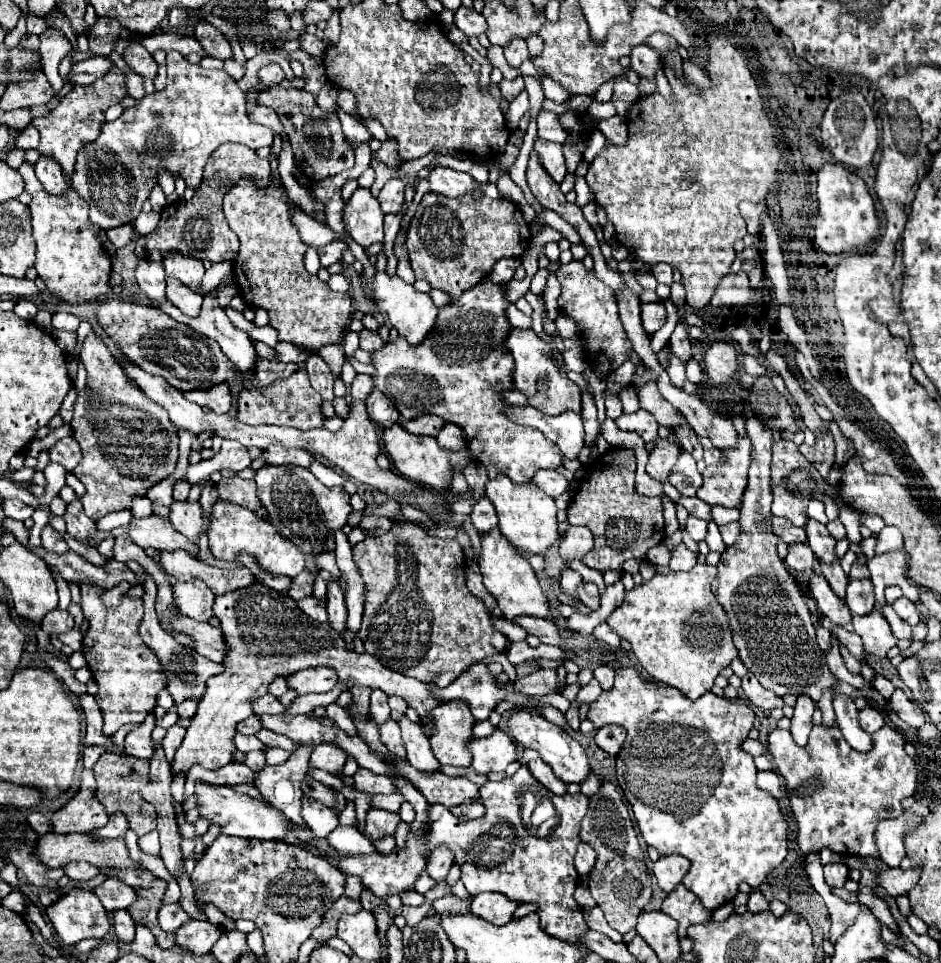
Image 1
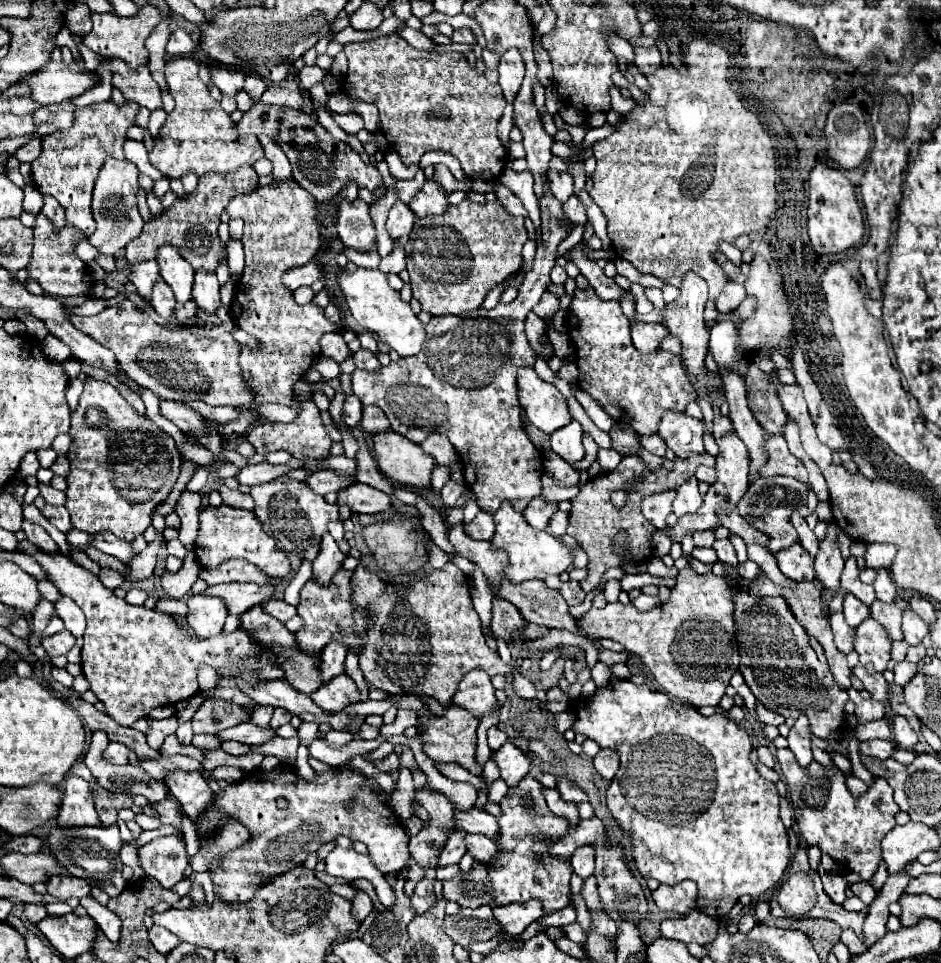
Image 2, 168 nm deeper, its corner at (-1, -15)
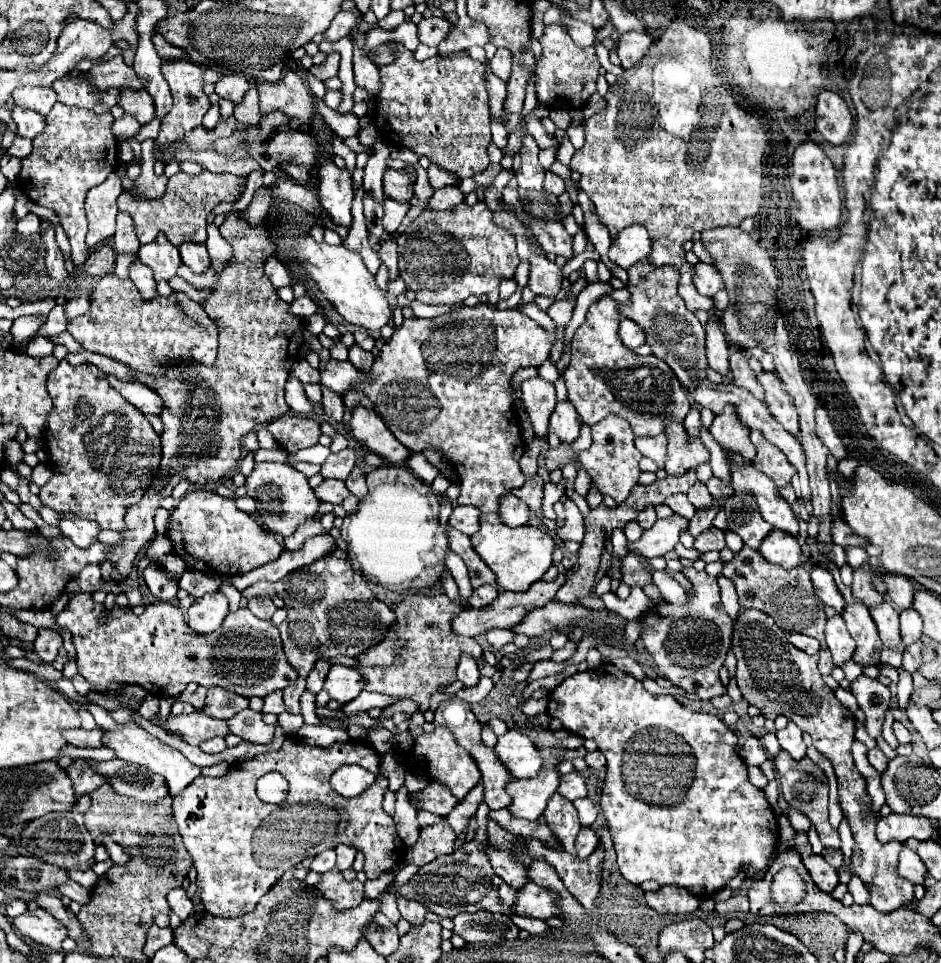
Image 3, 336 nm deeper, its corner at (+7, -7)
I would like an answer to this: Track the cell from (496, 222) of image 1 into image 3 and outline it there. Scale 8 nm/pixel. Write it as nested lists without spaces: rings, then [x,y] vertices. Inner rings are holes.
[[[462,202],[458,214],[430,214],[430,224],[418,224],[414,232],[400,234],[396,242],[400,246],[400,278],[416,292],[416,300],[432,306],[452,306],[468,296],[488,294],[488,306],[496,308],[500,280],[512,278],[520,262],[514,236],[492,222],[492,212],[482,202],[474,208]]]

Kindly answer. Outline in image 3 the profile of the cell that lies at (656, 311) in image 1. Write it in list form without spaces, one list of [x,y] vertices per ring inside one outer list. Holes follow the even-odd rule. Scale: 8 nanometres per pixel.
[[[622,320],[622,322],[620,322],[618,336],[620,336],[622,344],[624,344],[626,348],[630,348],[630,350],[634,350],[634,348],[638,348],[640,344],[644,344],[644,338],[646,338],[644,332],[642,332],[642,328],[638,328],[632,320]]]

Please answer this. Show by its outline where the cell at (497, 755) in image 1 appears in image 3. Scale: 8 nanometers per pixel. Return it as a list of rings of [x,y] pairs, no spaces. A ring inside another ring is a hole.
[[[516,730],[498,738],[496,752],[514,778],[536,778],[542,768],[542,756],[534,742]]]

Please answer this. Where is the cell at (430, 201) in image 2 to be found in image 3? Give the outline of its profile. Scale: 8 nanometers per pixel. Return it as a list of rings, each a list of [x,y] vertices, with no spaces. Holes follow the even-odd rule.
[[[386,168],[384,172],[384,194],[386,198],[398,200],[398,202],[410,202],[412,198],[412,186],[408,184],[408,172],[406,170],[392,170]]]

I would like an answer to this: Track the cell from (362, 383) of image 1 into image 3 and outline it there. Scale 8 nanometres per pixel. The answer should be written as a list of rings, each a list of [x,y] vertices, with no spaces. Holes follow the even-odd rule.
[[[322,388],[322,408],[324,408],[324,414],[334,422],[340,422],[344,416],[342,396],[336,392],[330,392],[328,388]]]

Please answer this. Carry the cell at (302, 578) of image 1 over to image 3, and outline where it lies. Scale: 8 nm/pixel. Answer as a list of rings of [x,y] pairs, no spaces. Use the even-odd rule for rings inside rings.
[[[252,598],[248,600],[248,608],[252,614],[256,614],[262,620],[270,620],[272,614],[276,612],[276,606],[270,598]]]

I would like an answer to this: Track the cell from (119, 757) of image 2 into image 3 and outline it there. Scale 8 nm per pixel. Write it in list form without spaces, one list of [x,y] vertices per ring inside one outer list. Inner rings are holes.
[[[64,730],[64,740],[80,748],[98,748],[102,742],[102,730]]]

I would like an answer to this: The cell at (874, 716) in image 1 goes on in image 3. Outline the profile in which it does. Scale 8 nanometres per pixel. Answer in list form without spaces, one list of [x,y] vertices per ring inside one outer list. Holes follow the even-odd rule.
[[[872,748],[870,752],[868,752],[868,762],[880,772],[880,774],[884,774],[886,772],[886,766],[888,766],[888,758],[882,754],[882,750],[880,748]]]

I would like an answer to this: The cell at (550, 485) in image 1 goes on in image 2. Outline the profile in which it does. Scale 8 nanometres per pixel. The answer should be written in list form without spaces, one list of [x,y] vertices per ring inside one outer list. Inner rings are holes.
[[[538,496],[526,506],[526,510],[522,514],[528,520],[528,524],[532,524],[532,528],[546,530],[548,520],[552,518],[554,512],[558,512],[558,504],[556,502],[548,502],[544,496]]]

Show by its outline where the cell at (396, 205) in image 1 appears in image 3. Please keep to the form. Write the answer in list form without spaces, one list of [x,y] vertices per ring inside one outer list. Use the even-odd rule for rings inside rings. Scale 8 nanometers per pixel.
[[[386,198],[386,202],[384,202],[384,220],[382,220],[384,222],[384,230],[386,232],[396,232],[400,222],[408,214],[408,210],[410,210],[410,204],[402,204],[402,202]]]

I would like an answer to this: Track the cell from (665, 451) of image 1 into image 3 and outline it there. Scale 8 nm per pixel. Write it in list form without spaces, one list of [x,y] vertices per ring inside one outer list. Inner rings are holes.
[[[652,506],[644,508],[644,510],[638,514],[638,524],[640,524],[642,530],[648,530],[654,522],[656,522],[656,512],[654,512]]]

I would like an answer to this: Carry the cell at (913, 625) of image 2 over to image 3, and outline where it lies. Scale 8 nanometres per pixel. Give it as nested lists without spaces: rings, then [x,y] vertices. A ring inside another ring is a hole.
[[[914,608],[900,612],[900,634],[902,634],[902,640],[904,640],[906,646],[918,642],[924,636],[922,618]]]

